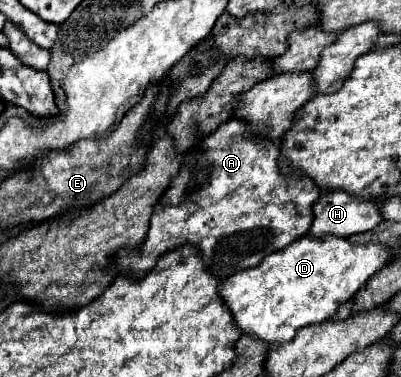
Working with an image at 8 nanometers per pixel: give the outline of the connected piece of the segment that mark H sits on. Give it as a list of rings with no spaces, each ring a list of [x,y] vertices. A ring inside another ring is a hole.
[[[340,190],[326,192],[314,202],[314,220],[308,236],[348,238],[352,234],[368,232],[380,222],[380,202],[360,200],[354,198],[354,194],[346,194]]]

